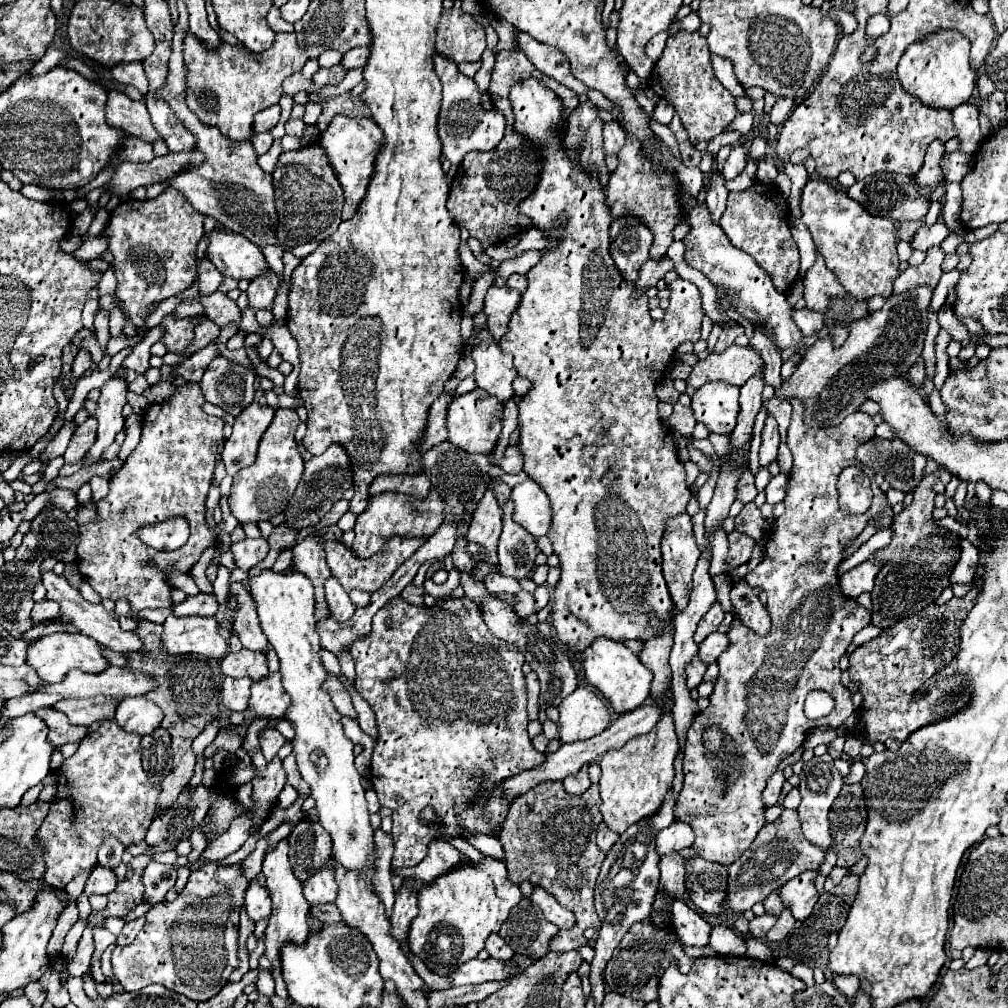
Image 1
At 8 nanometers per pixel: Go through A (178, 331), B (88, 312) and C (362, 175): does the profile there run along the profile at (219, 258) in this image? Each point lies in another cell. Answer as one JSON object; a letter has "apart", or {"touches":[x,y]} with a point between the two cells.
{"A":"apart","B":"apart","C":"apart"}

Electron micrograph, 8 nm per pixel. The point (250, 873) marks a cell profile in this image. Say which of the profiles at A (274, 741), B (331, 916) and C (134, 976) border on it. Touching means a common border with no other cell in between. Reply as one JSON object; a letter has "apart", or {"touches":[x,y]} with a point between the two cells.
{"A":"apart","B":"apart","C":{"touches":[243,874]}}

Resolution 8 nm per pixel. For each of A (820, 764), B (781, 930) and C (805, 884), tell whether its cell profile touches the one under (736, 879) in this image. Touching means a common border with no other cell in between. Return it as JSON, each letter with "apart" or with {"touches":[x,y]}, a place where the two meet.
{"A":{"touches":[803,834]},"B":"apart","C":{"touches":[796,876]}}

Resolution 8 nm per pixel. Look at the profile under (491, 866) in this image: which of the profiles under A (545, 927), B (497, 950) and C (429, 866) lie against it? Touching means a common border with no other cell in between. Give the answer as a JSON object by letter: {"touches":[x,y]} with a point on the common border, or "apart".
{"A":{"touches":[509,914]},"B":{"touches":[488,937]},"C":{"touches":[447,873]}}

